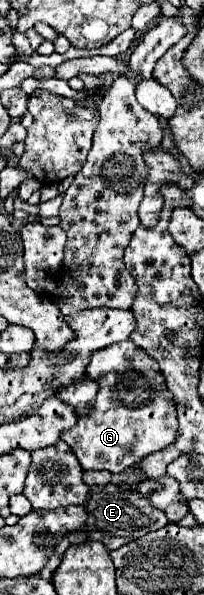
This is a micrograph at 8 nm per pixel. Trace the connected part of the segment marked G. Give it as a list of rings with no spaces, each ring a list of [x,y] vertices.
[[[133,341],[115,343],[91,355],[87,377],[97,381],[99,393],[91,409],[77,417],[75,427],[61,433],[83,469],[121,473],[145,455],[165,449],[177,435],[177,411],[165,389],[165,379],[155,359],[137,349]]]

